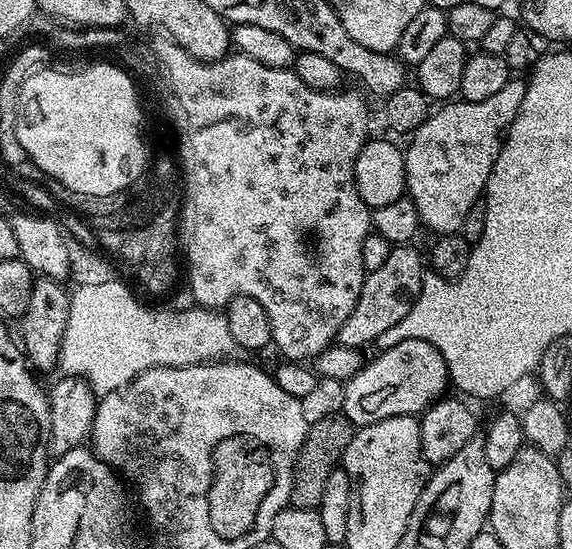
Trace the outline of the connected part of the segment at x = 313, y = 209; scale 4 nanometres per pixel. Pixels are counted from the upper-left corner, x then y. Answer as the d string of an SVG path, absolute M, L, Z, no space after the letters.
M164 37L164 45L173 45L164 49L164 67L168 70L166 87L169 87L171 97L166 107L178 139L179 162L182 164L182 222L178 227L178 243L183 258L184 255L188 258L187 286L192 288L199 306L213 309L227 307L234 295L254 297L254 301L266 309L266 317L270 317L272 343L284 354L281 356L288 361L312 361L337 342L342 321L354 313L354 305L358 305L358 293L362 293L364 284L366 272L362 265L362 241L366 241L372 231L372 211L366 201L362 201L356 188L354 165L358 153L370 138L369 100L359 90L319 91L306 85L306 81L302 81L295 70L267 67L262 65L262 61L254 61L254 57L229 53L222 59L205 61L195 59L189 51L182 49L182 45L167 37Z

